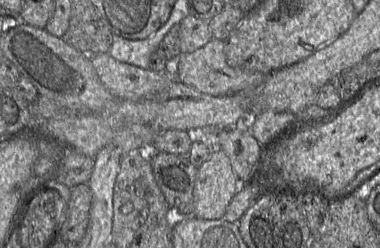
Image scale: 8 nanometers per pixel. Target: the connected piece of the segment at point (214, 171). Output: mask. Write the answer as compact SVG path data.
M223 150L212 152L199 168L193 190L194 215L204 220L222 219L240 188L229 157Z

